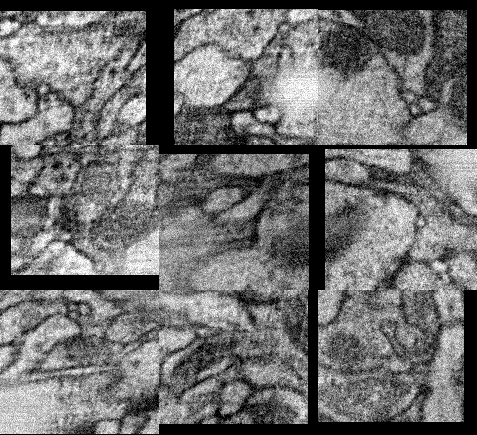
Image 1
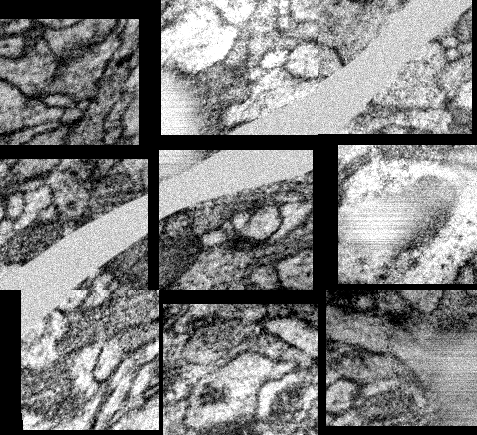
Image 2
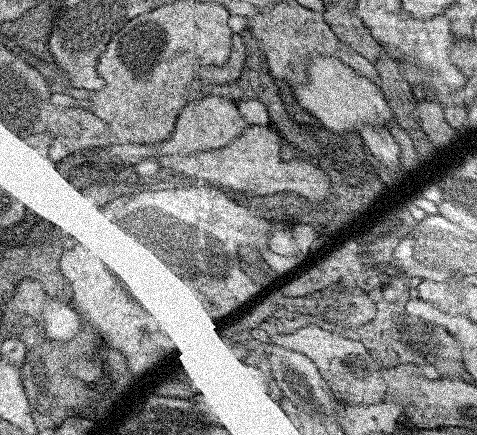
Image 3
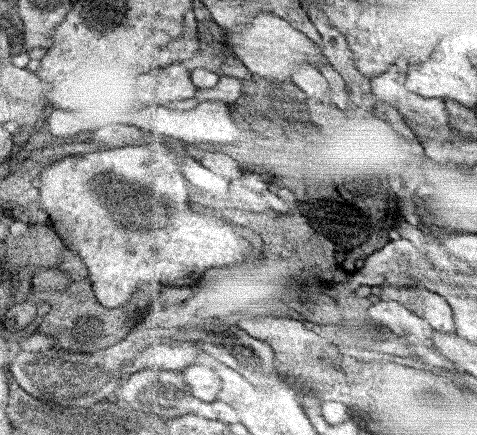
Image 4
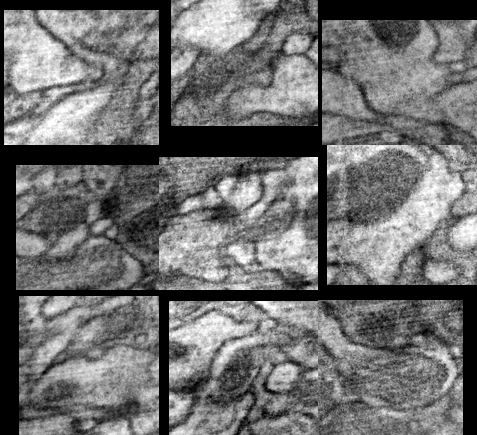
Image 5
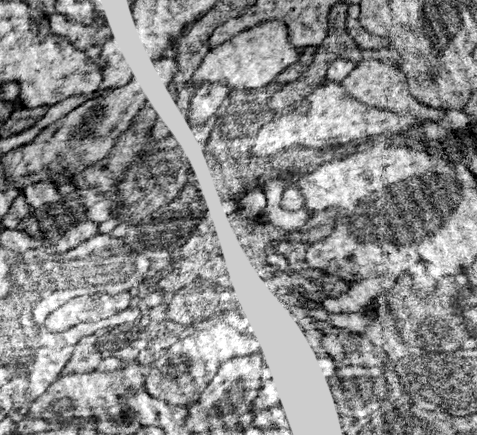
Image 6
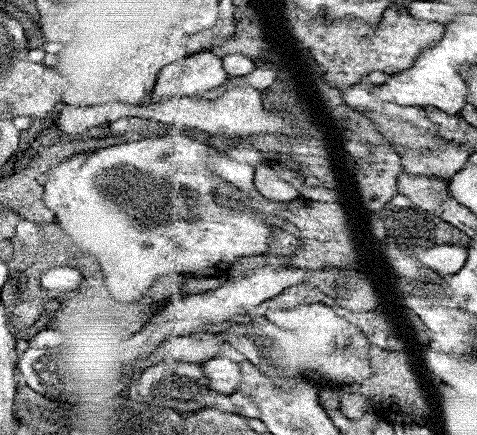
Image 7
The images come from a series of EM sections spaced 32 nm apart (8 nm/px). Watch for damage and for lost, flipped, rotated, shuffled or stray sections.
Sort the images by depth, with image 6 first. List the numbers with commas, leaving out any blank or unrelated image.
6, 3, 5, 2, 7, 4, 1

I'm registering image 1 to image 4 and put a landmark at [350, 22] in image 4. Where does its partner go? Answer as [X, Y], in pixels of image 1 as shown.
[96, 52]

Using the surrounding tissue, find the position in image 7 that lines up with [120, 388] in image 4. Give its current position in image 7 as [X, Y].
[132, 383]

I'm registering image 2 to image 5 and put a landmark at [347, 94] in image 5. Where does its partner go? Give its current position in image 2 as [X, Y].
[324, 58]

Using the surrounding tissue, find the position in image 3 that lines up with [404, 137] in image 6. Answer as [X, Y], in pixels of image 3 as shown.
[178, 178]

